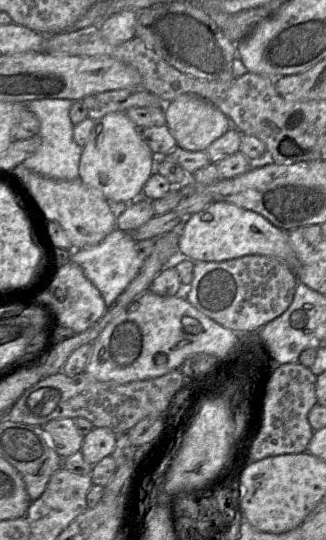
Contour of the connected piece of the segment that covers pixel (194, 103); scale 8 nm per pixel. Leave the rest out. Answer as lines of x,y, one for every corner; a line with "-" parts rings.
183,94
164,105
166,125
177,147
187,151
205,151
209,145
228,131
228,120
212,103
195,94

